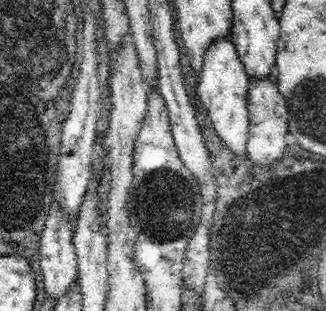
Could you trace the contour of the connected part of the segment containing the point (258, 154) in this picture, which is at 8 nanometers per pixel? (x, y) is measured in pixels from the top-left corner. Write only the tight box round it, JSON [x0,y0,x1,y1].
[246,75,289,166]

